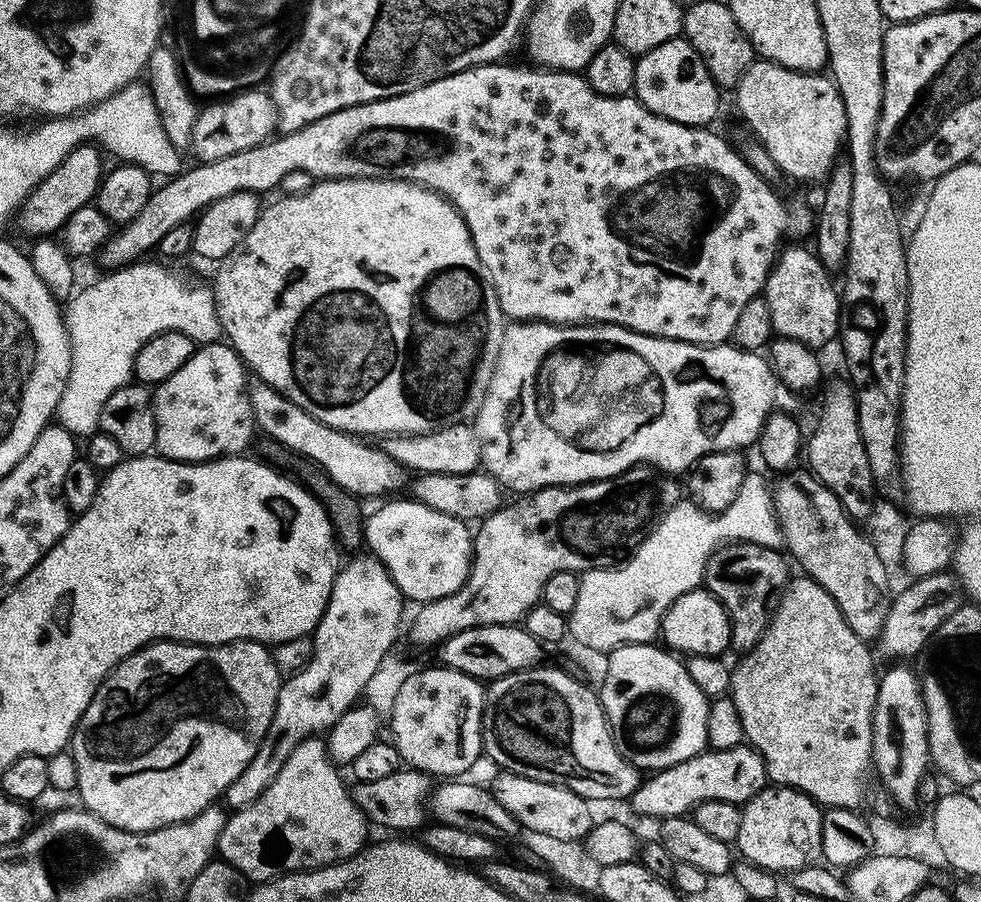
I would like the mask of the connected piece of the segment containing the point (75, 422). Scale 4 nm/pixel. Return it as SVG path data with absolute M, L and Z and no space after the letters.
M144 263L126 264L109 271L101 280L80 288L67 301L66 323L72 361L55 419L61 428L77 438L87 438L99 429L102 406L106 406L114 390L133 383L138 352L156 335L180 331L200 346L221 339L220 319L216 316L211 287L187 284L160 264Z

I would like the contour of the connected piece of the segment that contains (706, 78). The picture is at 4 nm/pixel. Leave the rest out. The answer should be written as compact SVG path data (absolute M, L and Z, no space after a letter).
M677 38L662 42L662 46L654 46L654 50L644 53L636 60L634 95L655 116L679 124L708 126L720 108L722 92L714 82L708 67L702 62L698 50L694 50L688 40Z

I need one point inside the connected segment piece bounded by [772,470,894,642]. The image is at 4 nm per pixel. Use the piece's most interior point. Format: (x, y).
(822, 537)

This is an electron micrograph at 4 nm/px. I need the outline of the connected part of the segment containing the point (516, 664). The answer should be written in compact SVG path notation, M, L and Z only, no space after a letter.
M495 624L494 626L478 626L470 630L462 630L439 645L439 663L445 668L453 668L481 682L491 682L516 671L535 668L546 651L545 645L524 626L514 624Z

